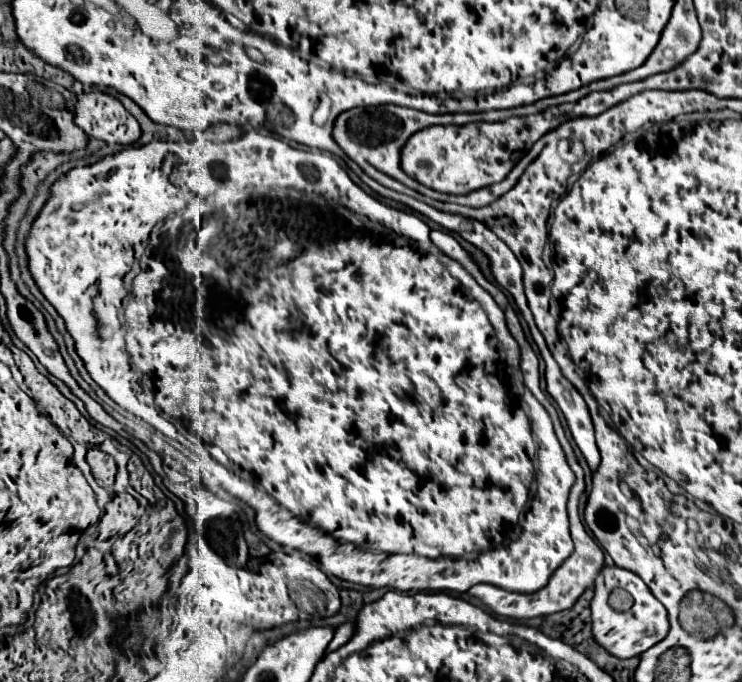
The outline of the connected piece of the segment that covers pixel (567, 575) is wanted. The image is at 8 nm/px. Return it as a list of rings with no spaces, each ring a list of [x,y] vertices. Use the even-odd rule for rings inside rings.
[[[562,447],[564,453],[566,453],[566,459],[568,459],[568,465],[570,469],[574,471],[576,475],[576,483],[572,485],[570,489],[570,499],[568,499],[568,519],[570,519],[570,533],[572,533],[572,541],[574,541],[574,553],[554,571],[554,575],[550,577],[550,583],[546,587],[542,587],[540,591],[534,591],[534,593],[512,593],[512,591],[506,591],[506,589],[498,589],[494,585],[474,585],[470,587],[470,595],[472,597],[478,597],[484,605],[488,605],[496,615],[502,615],[502,617],[510,617],[510,619],[530,619],[530,617],[540,617],[540,615],[550,615],[550,613],[556,613],[556,611],[564,611],[564,609],[570,609],[576,599],[588,589],[594,585],[594,579],[596,575],[600,573],[600,569],[604,567],[604,553],[602,549],[596,545],[596,541],[588,535],[588,531],[584,529],[580,517],[578,517],[578,497],[585,491],[585,479],[584,471],[582,467],[578,465],[578,459],[574,455],[574,449],[570,447],[566,451],[566,447]]]

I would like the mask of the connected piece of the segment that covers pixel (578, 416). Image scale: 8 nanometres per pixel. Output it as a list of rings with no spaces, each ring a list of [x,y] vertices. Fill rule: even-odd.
[[[538,347],[544,363],[546,363],[546,389],[552,395],[552,399],[558,403],[560,411],[566,417],[566,423],[572,431],[572,437],[576,441],[576,445],[580,447],[580,451],[584,453],[588,465],[592,471],[598,469],[600,465],[600,453],[594,441],[594,427],[592,427],[592,419],[590,419],[590,411],[586,401],[582,399],[582,395],[576,391],[576,387],[562,375],[558,363],[554,361],[554,357],[550,355],[548,347]]]

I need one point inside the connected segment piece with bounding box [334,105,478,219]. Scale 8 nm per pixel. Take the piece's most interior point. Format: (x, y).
(378, 133)

